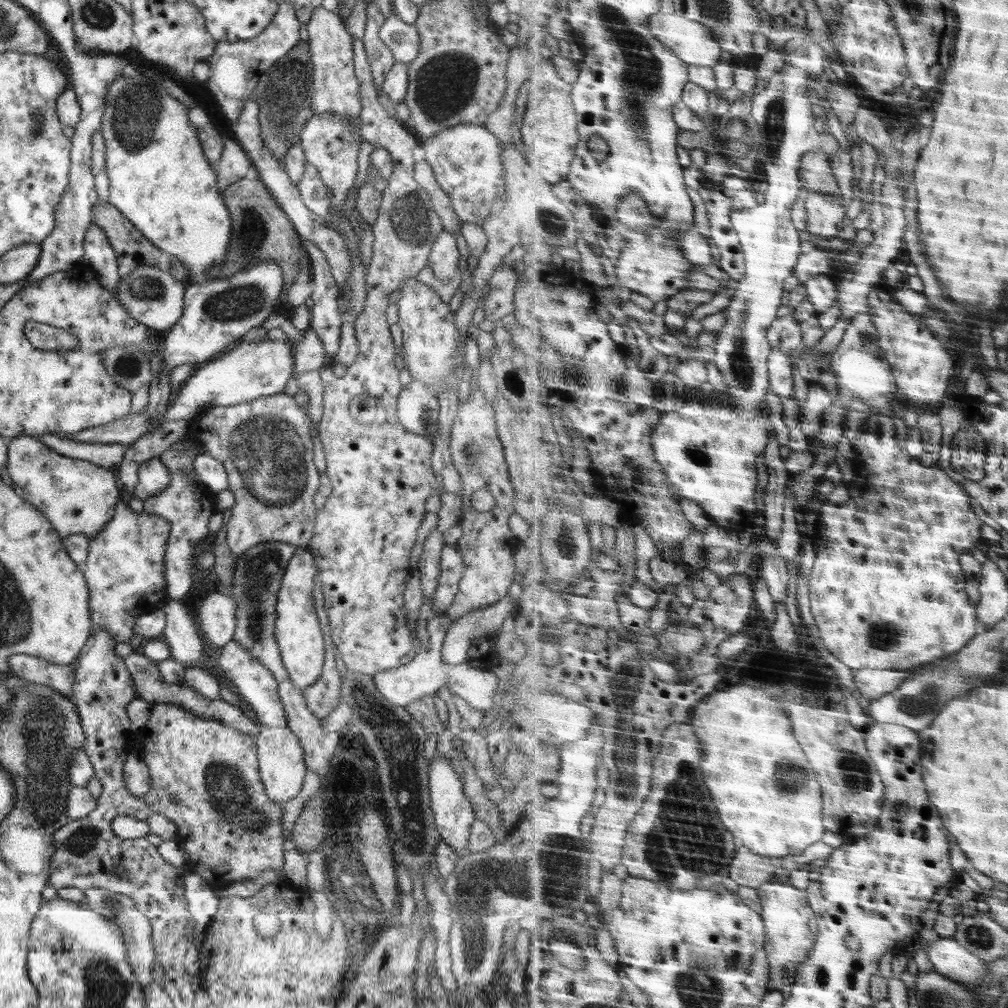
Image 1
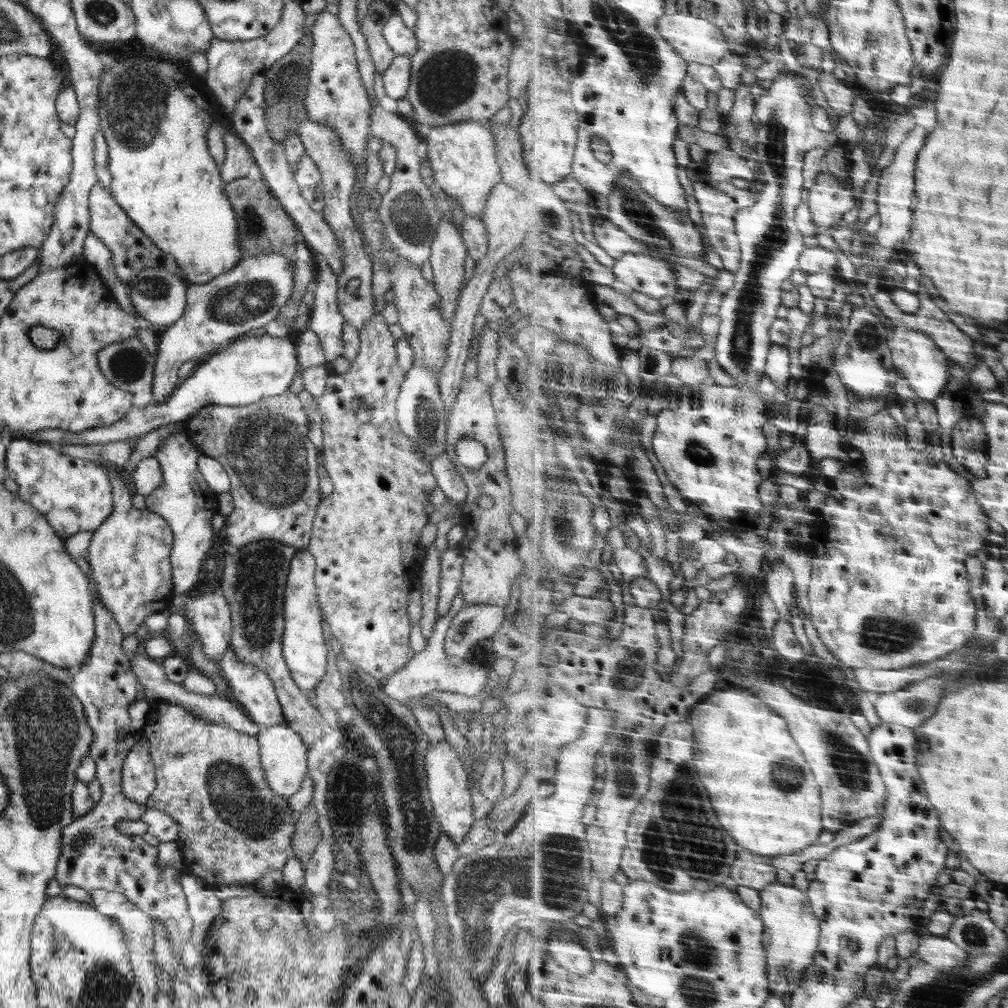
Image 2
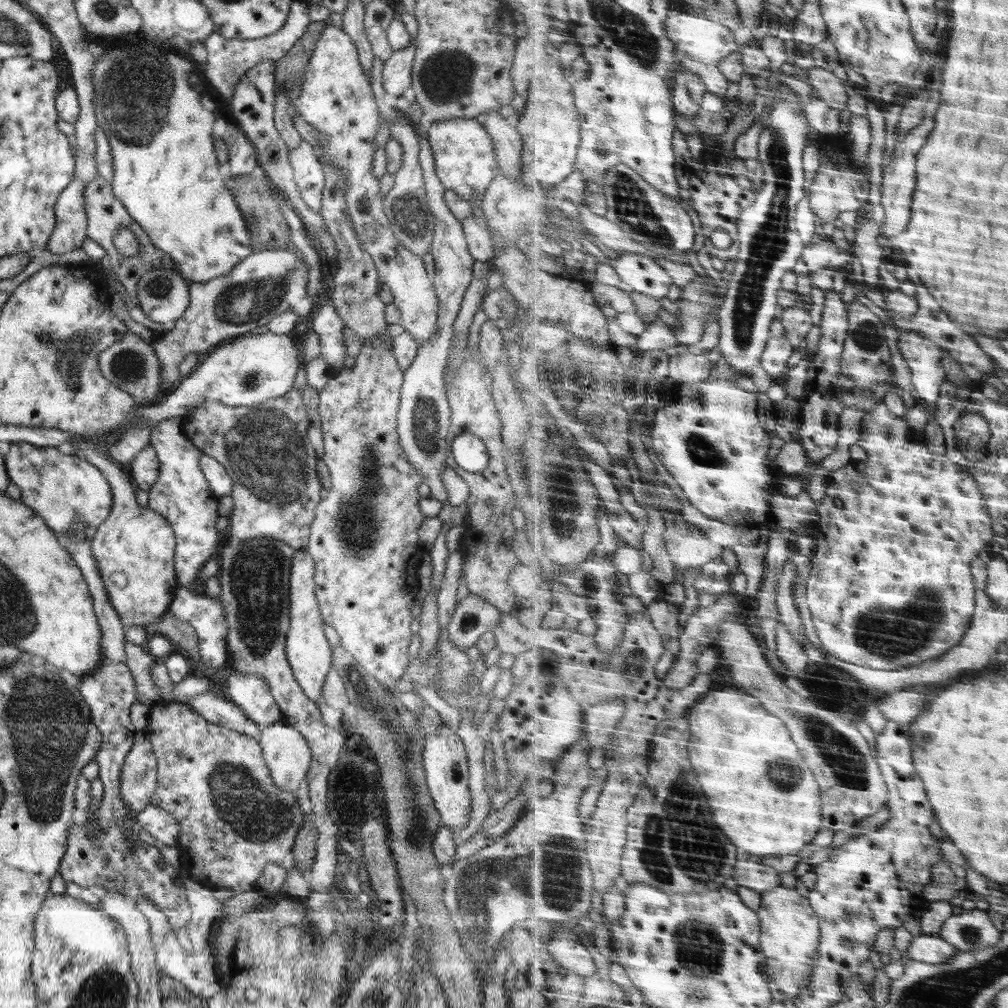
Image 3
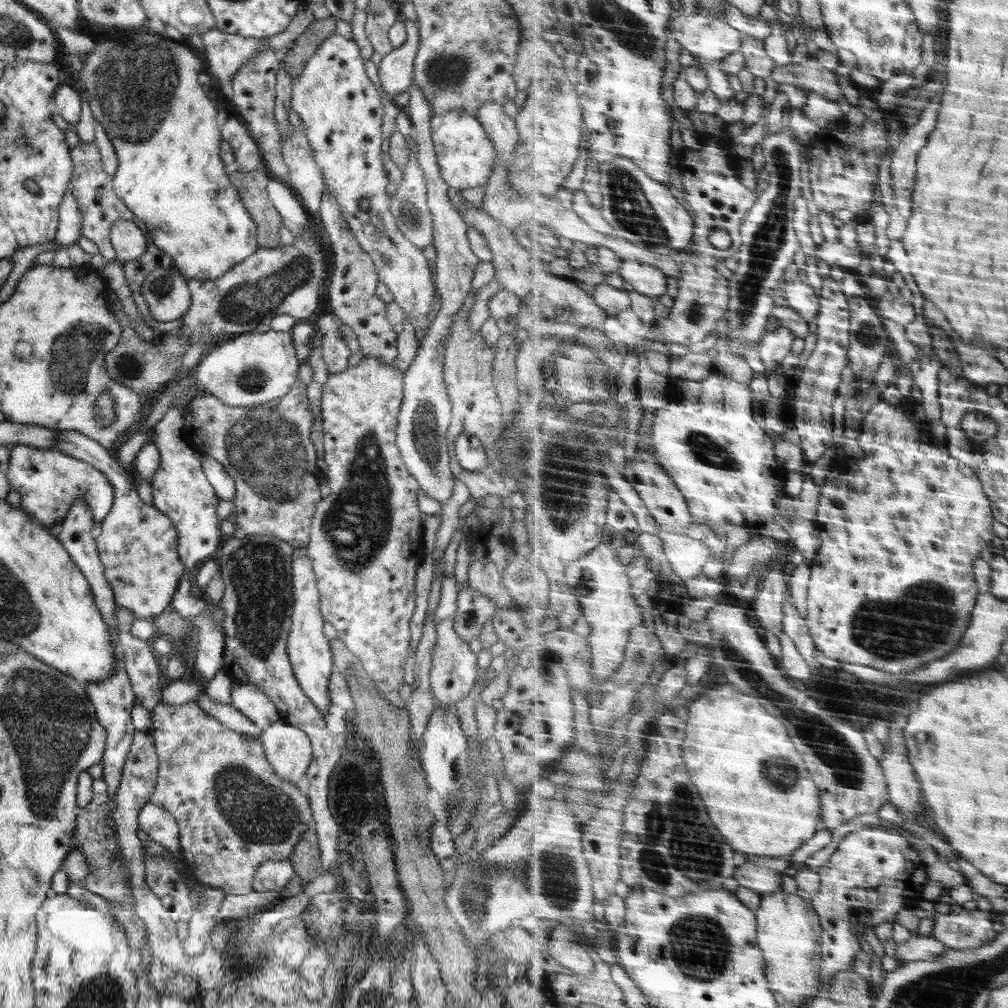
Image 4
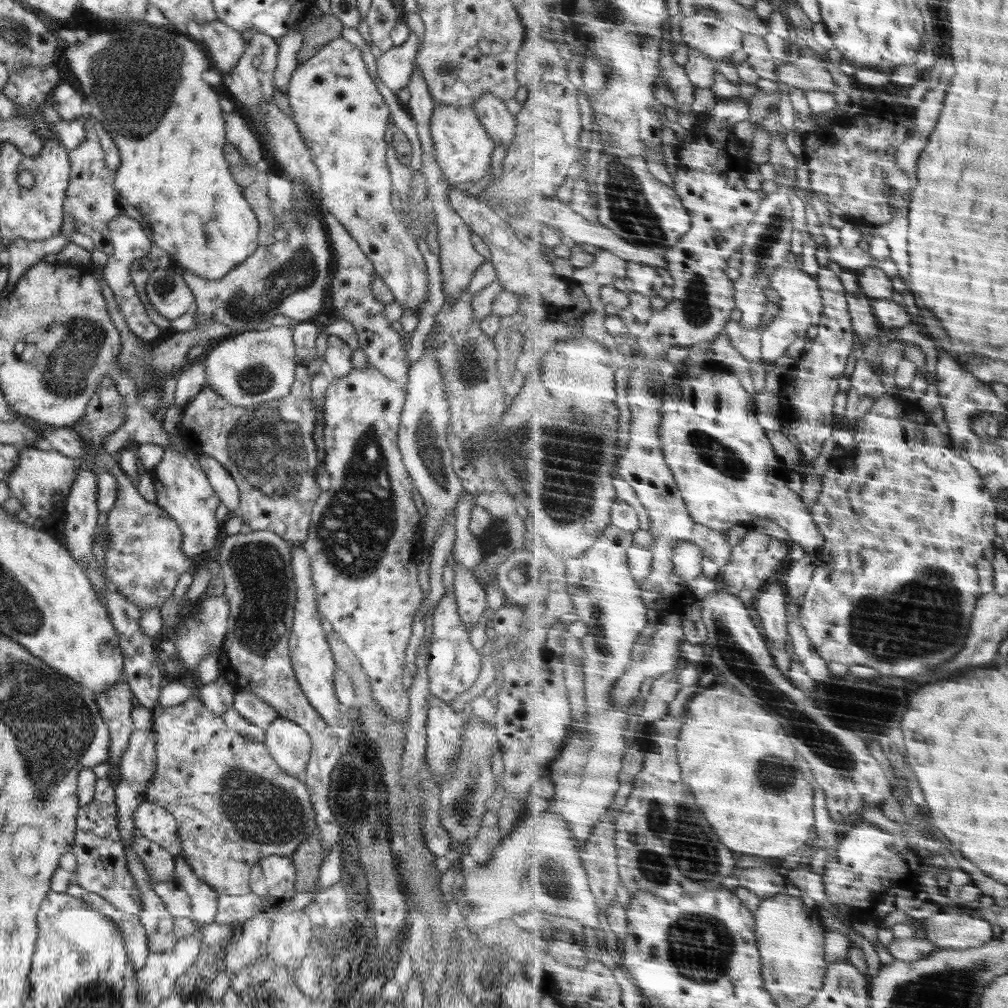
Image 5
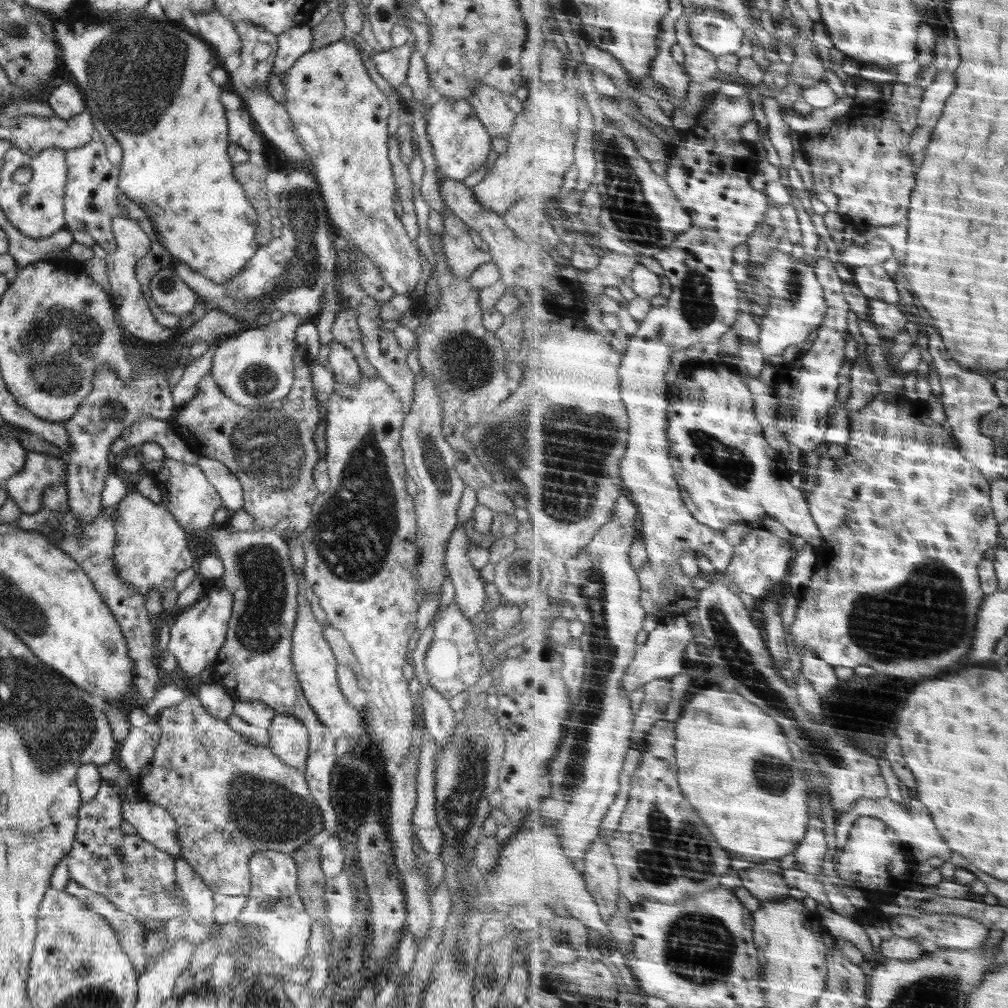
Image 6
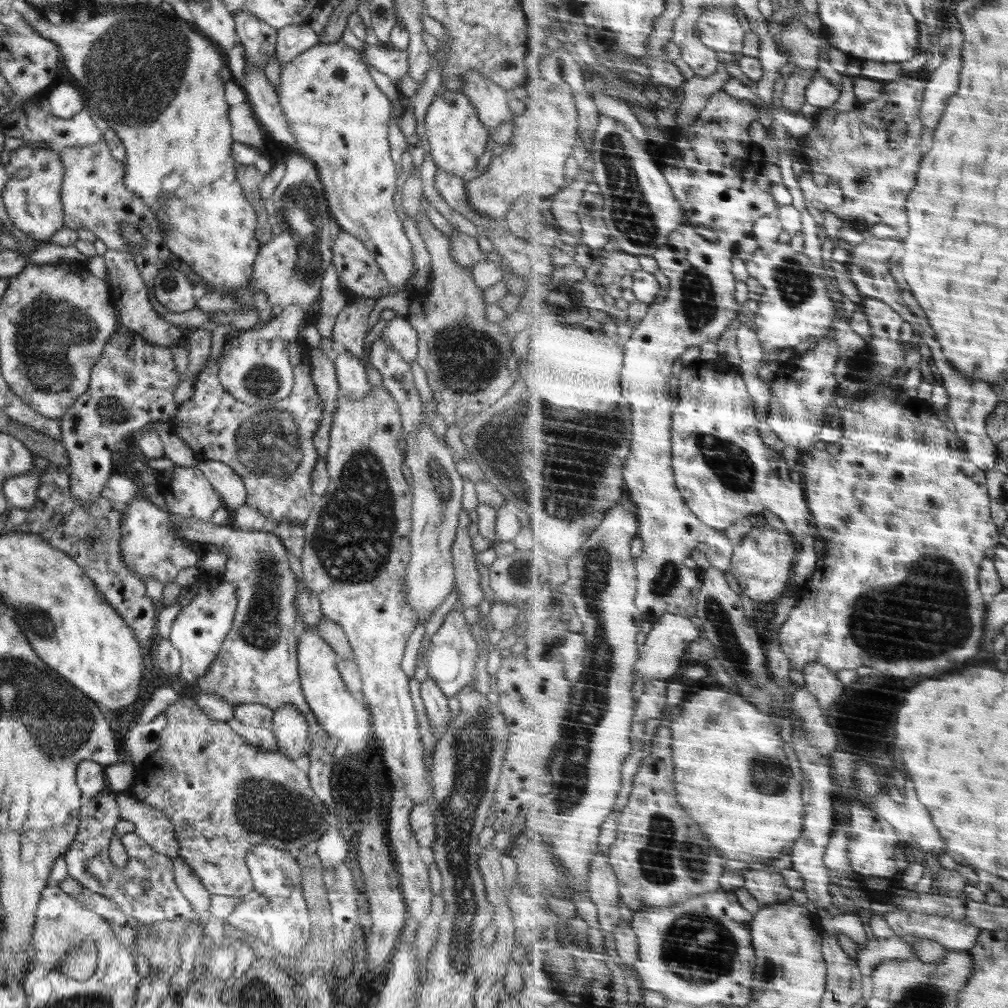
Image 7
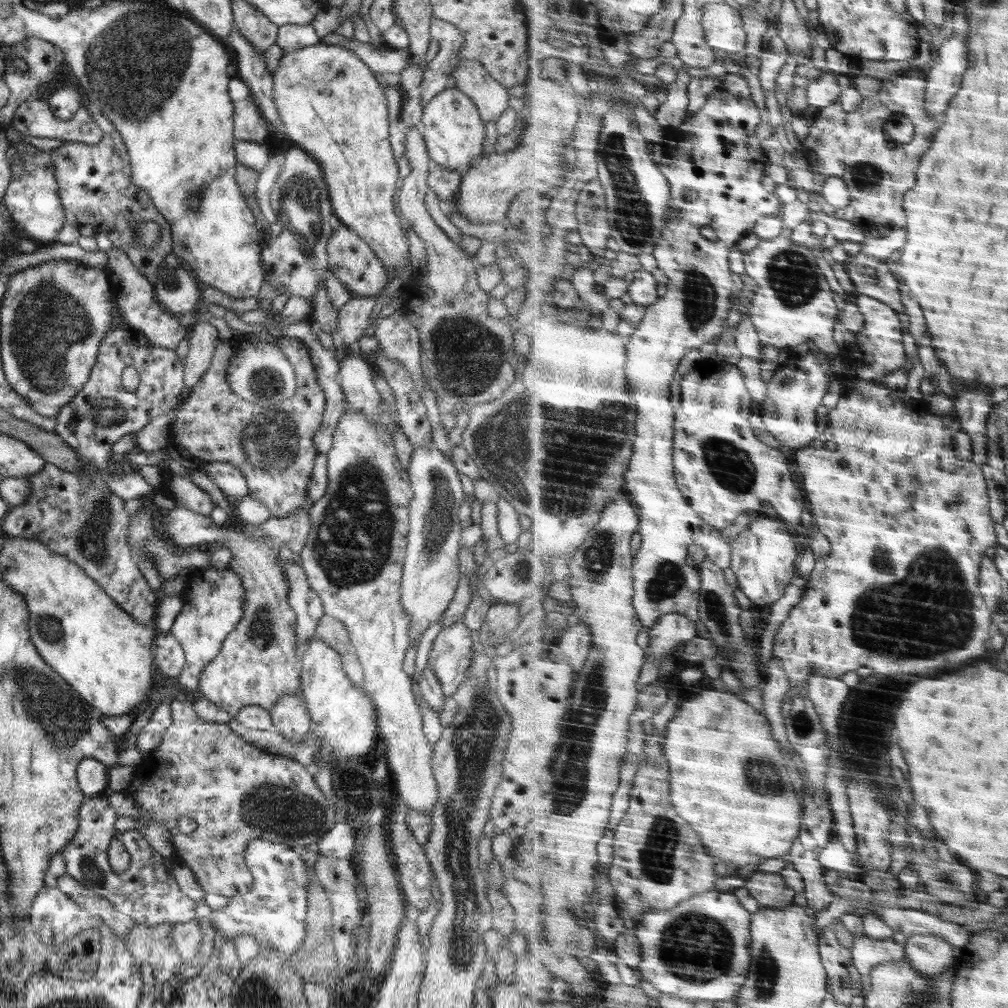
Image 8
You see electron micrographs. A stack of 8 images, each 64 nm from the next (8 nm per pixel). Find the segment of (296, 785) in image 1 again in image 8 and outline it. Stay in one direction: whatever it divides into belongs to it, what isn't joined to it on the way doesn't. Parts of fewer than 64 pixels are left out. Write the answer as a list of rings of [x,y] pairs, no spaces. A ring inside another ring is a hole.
[[[300,690],[280,697],[269,716],[274,729],[294,743],[304,741],[310,732],[312,722],[309,710],[307,710],[306,699]]]

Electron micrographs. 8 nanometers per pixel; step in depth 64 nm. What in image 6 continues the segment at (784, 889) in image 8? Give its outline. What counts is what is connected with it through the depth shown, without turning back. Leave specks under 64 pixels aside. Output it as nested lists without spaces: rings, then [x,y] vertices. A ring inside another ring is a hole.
[[[752,868],[740,870],[740,877],[743,880],[743,886],[761,902],[782,900],[782,898],[790,896],[791,886],[786,882],[782,872]]]

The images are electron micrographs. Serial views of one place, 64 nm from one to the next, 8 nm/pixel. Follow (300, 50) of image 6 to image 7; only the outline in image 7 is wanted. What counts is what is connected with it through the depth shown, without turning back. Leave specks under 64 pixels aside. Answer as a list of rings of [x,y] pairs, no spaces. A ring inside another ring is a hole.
[[[309,24],[288,25],[278,29],[275,54],[280,66],[286,65],[296,55],[317,45],[318,40],[320,37]]]

